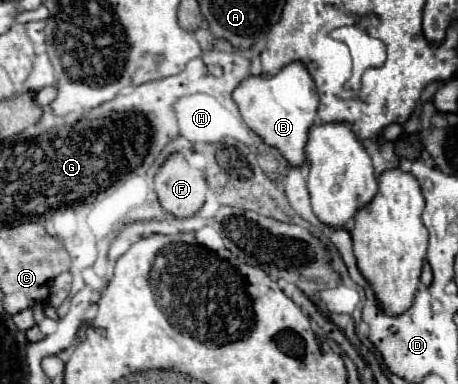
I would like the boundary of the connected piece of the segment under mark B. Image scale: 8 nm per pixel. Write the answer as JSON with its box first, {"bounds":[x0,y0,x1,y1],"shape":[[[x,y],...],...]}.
{"bounds":[234,62,318,168],"shape":[[[300,62],[284,66],[276,76],[248,76],[234,90],[234,102],[240,108],[244,122],[262,138],[264,144],[282,152],[286,162],[294,168],[306,166],[308,132],[316,122],[318,90],[310,74]]]}

